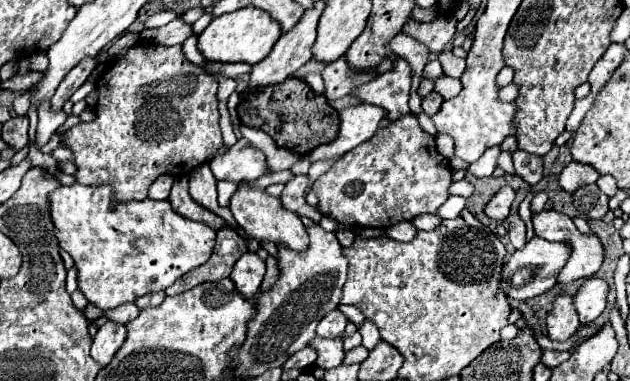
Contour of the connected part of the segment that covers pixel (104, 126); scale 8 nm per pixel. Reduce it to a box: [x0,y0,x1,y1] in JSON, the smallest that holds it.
[62,41,224,201]

